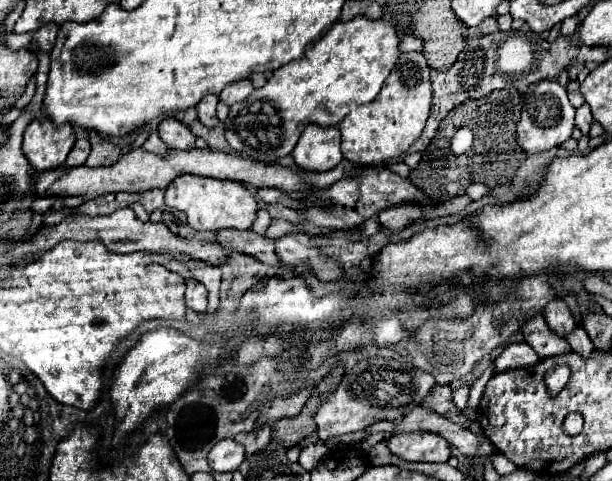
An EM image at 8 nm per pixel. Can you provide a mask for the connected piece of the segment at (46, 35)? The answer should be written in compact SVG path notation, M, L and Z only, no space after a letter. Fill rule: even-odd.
M45 24L37 32L33 32L33 40L35 40L35 44L39 46L41 52L49 54L53 50L53 44L55 44L55 38L57 38L57 30L59 30L57 24Z

